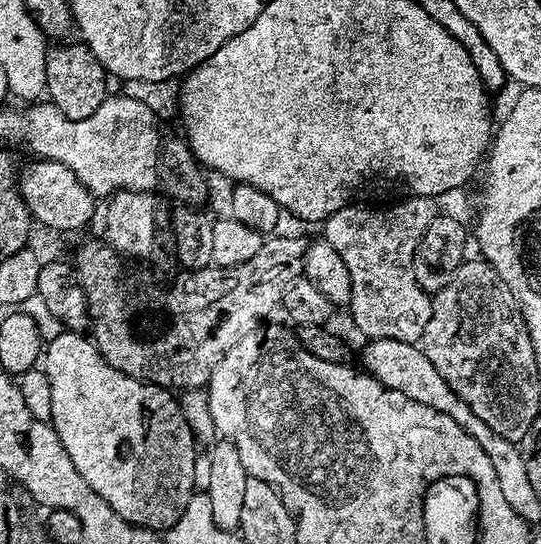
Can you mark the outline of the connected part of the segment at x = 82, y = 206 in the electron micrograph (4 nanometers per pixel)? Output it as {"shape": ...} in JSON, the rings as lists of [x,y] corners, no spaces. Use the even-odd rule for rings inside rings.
{"shape":[[[37,159],[32,163],[36,164],[19,173],[18,187],[33,221],[37,225],[45,224],[56,232],[76,232],[79,228],[86,227],[96,212],[97,201],[92,193],[86,190],[86,186],[78,182],[74,170],[53,160]]]}

